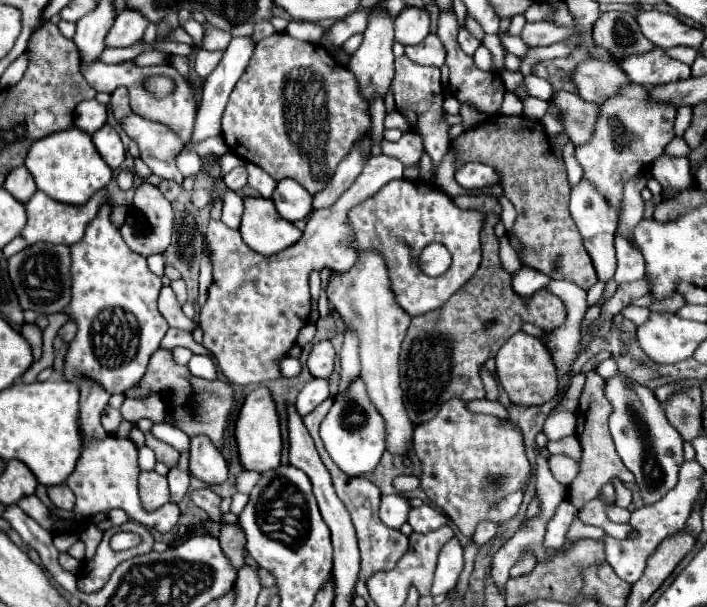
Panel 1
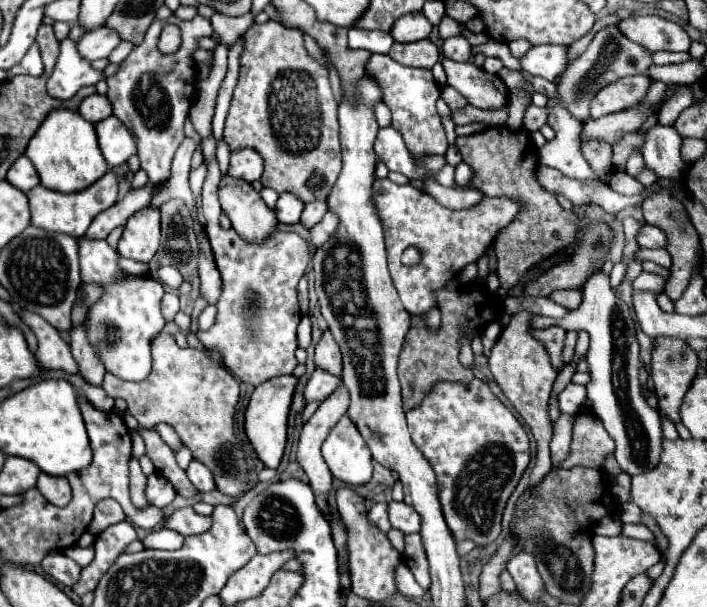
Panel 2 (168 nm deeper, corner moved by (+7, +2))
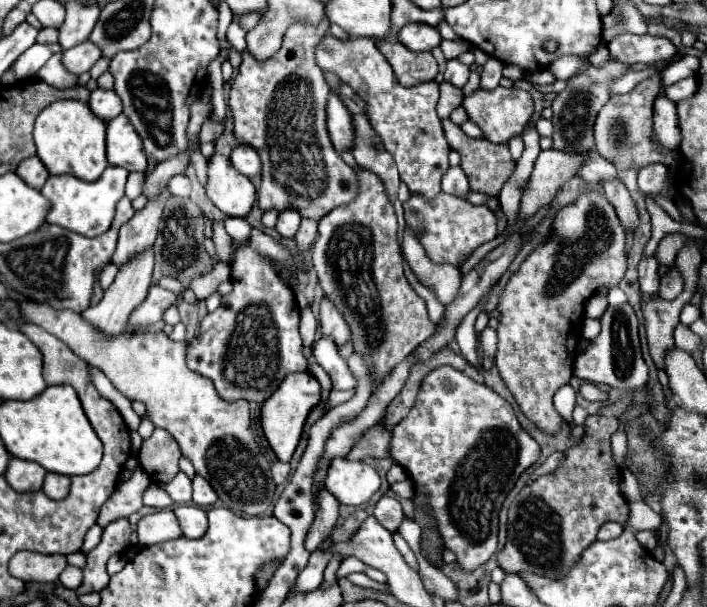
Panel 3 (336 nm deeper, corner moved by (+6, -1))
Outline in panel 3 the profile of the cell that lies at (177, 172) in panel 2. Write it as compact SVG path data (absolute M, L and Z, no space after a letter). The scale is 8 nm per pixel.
M166 187L158 199L148 201L148 205L142 211L138 211L120 229L118 247L116 247L116 253L112 255L112 263L118 269L122 269L126 263L130 263L130 259L136 259L138 255L142 255L144 251L148 251L154 245L154 239L158 235L160 215L162 215L164 203L168 199L170 199L170 191Z

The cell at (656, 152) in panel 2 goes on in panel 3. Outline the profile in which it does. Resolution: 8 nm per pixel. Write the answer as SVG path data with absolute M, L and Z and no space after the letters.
M658 93L654 99L654 141L672 151L680 143L676 105L664 93Z

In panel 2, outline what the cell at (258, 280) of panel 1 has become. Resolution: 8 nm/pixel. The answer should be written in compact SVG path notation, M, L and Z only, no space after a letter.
M213 136L203 142L203 156L209 164L209 174L203 184L201 212L205 218L205 232L211 242L211 250L215 254L215 264L221 272L223 290L215 304L217 316L213 326L207 332L197 332L197 338L207 350L217 350L221 354L231 376L251 386L259 386L273 376L291 374L297 366L297 324L301 320L297 282L313 260L313 252L337 234L339 218L333 212L327 212L323 220L309 230L309 240L295 232L277 232L261 246L247 244L233 228L223 230L219 224L221 206L217 188L221 182L221 172L215 160Z

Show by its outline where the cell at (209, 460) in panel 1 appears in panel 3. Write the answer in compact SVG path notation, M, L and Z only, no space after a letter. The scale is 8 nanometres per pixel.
M200 475L194 477L192 481L194 485L194 503L200 505L200 507L208 507L208 505L214 505L218 501L218 495L214 493L214 489L210 487L210 483L206 483L206 479L202 479Z

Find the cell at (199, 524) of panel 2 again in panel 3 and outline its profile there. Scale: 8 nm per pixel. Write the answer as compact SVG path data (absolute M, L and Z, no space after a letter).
M164 509L144 515L136 525L136 533L138 533L138 545L148 547L182 535L182 529L176 521L176 515L170 509Z

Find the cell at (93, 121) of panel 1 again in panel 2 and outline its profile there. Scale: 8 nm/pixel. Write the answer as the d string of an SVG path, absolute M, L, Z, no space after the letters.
M91 94L91 96L87 96L87 98L81 102L81 106L79 106L77 112L79 112L87 122L97 124L97 122L105 120L107 116L111 116L113 110L111 110L111 104L109 104L107 96Z

